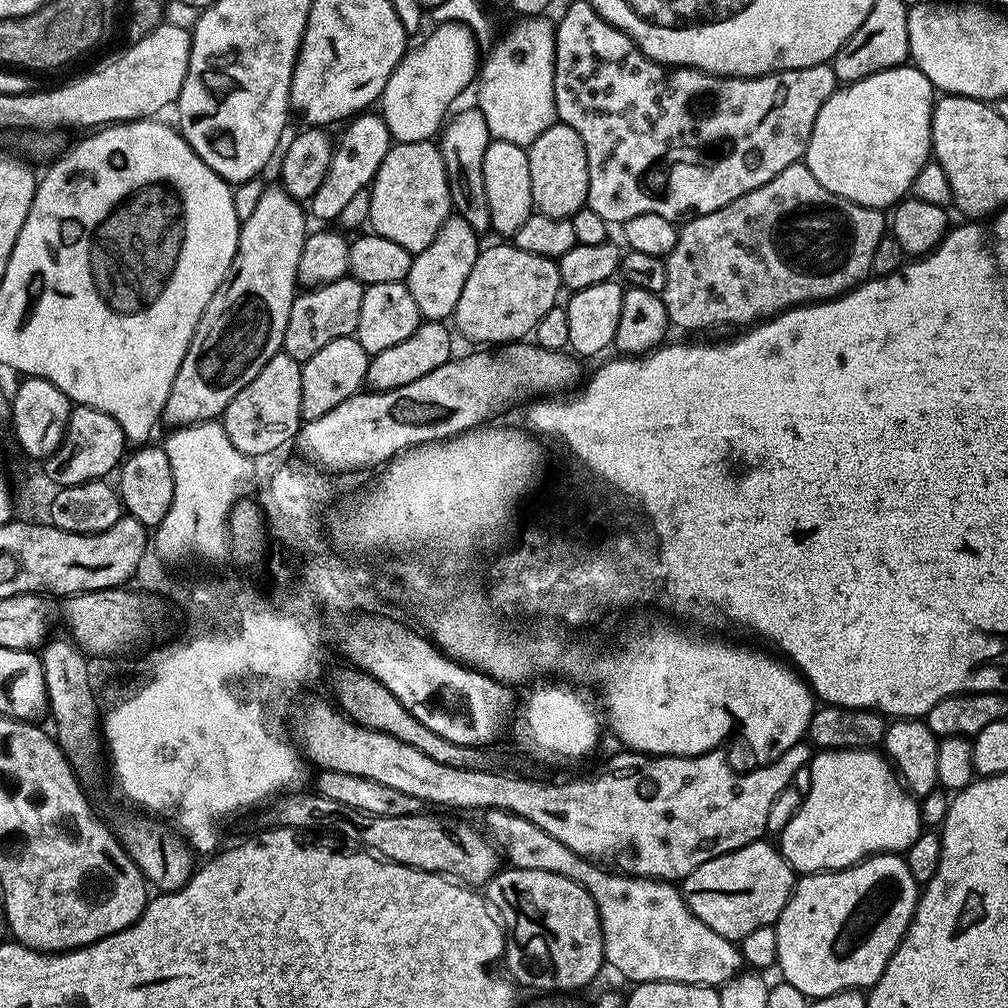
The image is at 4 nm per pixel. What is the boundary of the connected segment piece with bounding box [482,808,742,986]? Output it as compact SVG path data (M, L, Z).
M493 808L487 809L483 816L483 831L498 849L499 855L509 860L507 863L511 867L564 875L588 891L600 915L608 968L621 972L636 984L678 982L723 986L741 975L739 947L722 934L714 934L706 922L698 919L686 906L684 893L675 883L609 870L587 856L578 855L570 850L570 846L562 846L562 842L546 834L542 826L534 826L530 818Z

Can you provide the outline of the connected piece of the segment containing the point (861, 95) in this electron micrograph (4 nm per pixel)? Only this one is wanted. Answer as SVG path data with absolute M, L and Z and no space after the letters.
M915 66L887 68L878 74L870 74L861 80L853 80L845 83L843 86L837 87L836 91L832 93L832 96L826 98L822 110L818 110L818 118L814 122L814 130L810 134L810 142L806 146L802 162L808 167L810 174L814 174L814 178L818 178L818 182L822 182L822 186L826 186L826 190L830 190L830 194L834 194L838 198L848 200L851 204L857 204L863 208L891 209L911 193L914 174L918 174L918 170L922 170L922 166L929 163L932 156L933 103L934 89L932 83L928 81L926 74L922 74L920 69Z

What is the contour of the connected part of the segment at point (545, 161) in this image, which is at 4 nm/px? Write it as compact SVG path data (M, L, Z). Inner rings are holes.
M559 122L551 124L534 142L527 145L528 161L530 162L530 194L532 207L539 215L550 218L571 218L580 208L588 203L588 187L590 186L590 170L586 162L586 146L582 146L582 138L578 130Z

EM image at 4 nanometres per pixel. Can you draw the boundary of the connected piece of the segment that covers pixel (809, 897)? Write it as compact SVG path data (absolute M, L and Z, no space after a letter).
M877 854L837 872L801 875L774 925L778 934L776 963L778 972L784 975L781 976L783 983L794 986L794 990L802 990L809 998L838 994L851 988L872 989L878 978L882 978L886 962L890 962L900 939L906 934L920 893L907 859L900 854Z

